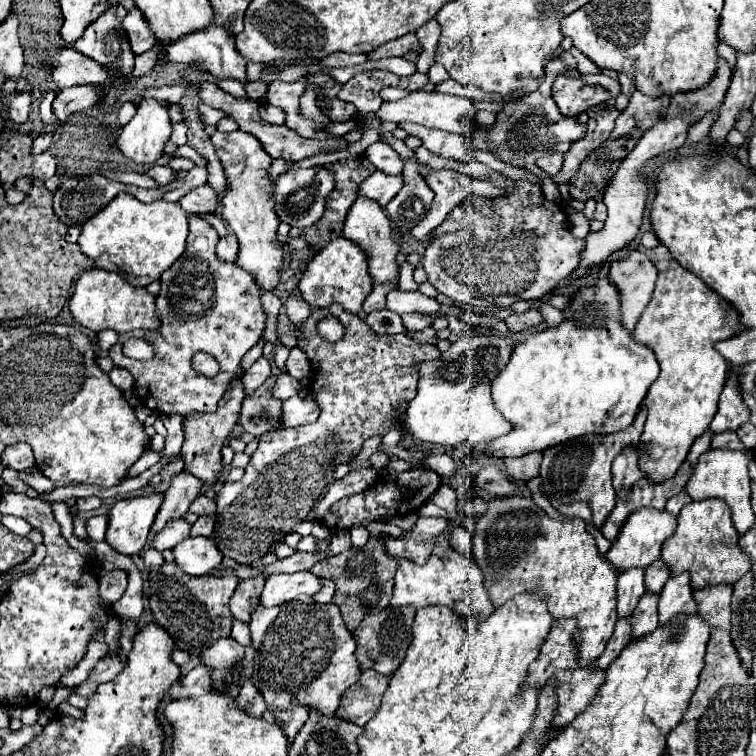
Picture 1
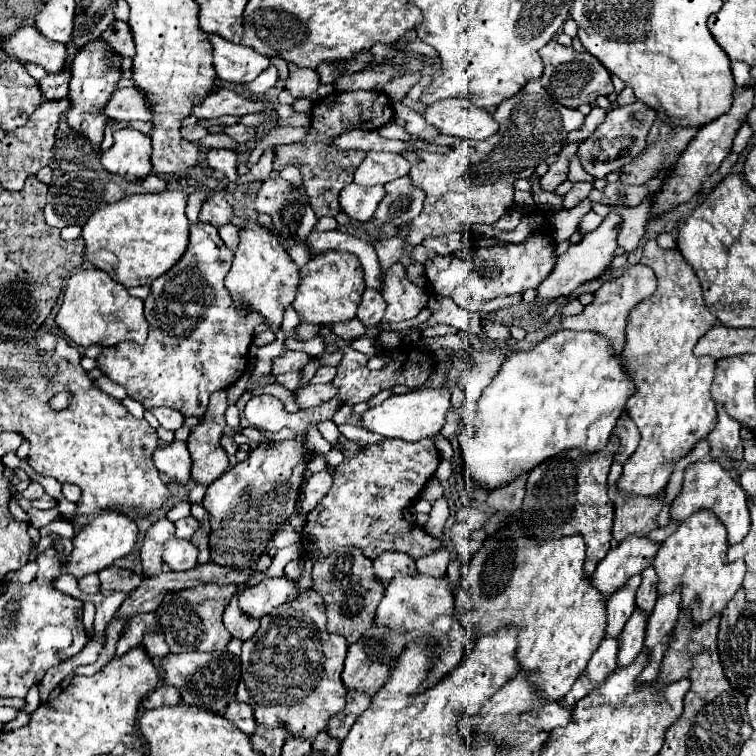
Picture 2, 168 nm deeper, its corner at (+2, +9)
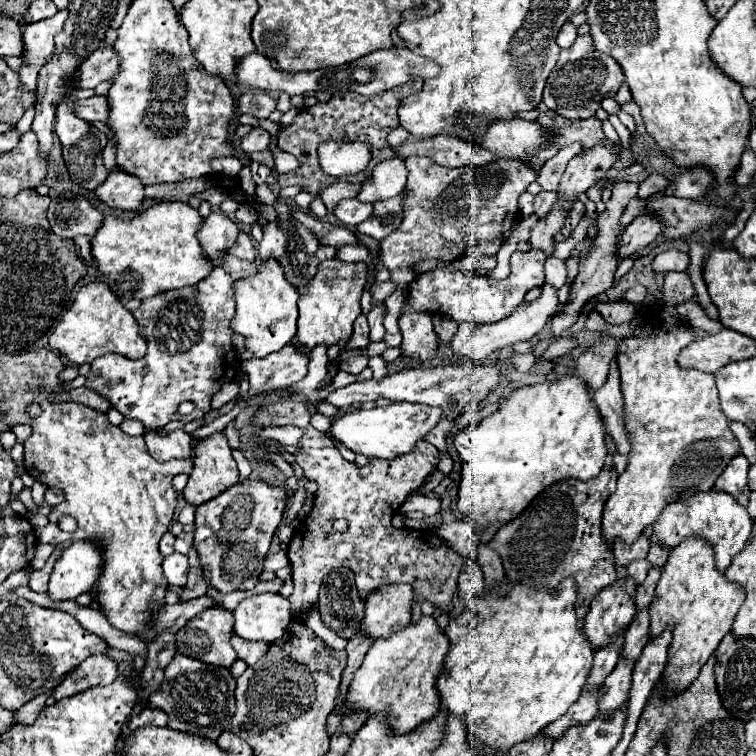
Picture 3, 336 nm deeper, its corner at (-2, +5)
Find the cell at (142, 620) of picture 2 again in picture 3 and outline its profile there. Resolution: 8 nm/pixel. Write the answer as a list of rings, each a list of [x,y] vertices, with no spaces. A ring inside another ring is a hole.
[[[207,594],[189,602],[177,602],[173,606],[165,606],[161,608],[161,616],[157,616],[157,632],[165,630],[177,632],[179,628],[183,628],[183,624],[187,624],[187,620],[191,620],[193,616],[211,606],[217,606],[217,602]]]

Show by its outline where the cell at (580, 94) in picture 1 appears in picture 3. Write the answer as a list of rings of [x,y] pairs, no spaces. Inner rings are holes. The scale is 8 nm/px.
[[[577,36],[575,44],[571,48],[561,50],[561,58],[555,66],[555,70],[549,74],[547,86],[543,91],[543,102],[549,110],[557,112],[565,118],[591,118],[601,108],[603,98],[613,98],[623,84],[625,76],[617,60],[613,60],[607,54],[601,54],[593,46],[591,36]],[[573,94],[573,96],[567,96]]]

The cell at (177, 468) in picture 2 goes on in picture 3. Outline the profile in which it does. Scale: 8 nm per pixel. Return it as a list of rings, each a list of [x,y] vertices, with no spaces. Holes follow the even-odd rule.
[[[145,430],[143,438],[149,454],[161,462],[173,458],[189,458],[193,454],[191,436],[187,432],[159,434],[159,430]]]

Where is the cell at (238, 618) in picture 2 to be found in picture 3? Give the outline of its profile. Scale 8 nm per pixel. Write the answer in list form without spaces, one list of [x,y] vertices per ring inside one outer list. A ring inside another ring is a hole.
[[[233,634],[233,638],[231,638],[231,646],[235,648],[237,656],[239,656],[247,666],[257,664],[257,660],[269,650],[269,644],[261,644],[261,642],[253,644],[253,642],[249,642],[249,640],[241,640],[237,634]]]

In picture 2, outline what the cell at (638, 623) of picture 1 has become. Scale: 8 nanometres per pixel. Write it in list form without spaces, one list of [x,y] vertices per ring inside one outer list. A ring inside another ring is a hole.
[[[635,608],[635,612],[627,620],[627,624],[619,636],[621,648],[617,654],[617,664],[631,664],[633,656],[637,656],[637,652],[641,652],[643,640],[645,640],[647,620],[649,620],[649,612]]]

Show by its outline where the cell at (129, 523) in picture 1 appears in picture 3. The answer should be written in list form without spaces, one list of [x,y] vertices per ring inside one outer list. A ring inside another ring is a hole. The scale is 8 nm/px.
[[[91,540],[73,542],[63,550],[61,558],[55,562],[47,596],[55,602],[75,600],[79,594],[95,586],[101,574],[101,548]]]

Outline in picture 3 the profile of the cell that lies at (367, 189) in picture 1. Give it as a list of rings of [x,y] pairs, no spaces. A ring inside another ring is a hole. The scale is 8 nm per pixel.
[[[349,198],[349,200],[341,200],[335,206],[333,216],[341,220],[345,226],[357,226],[359,222],[369,218],[369,212],[373,212],[371,204],[361,204],[357,198]]]

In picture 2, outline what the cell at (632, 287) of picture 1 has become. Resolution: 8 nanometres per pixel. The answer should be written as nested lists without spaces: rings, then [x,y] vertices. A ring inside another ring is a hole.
[[[635,264],[631,266],[623,276],[615,278],[615,280],[607,280],[603,282],[603,286],[593,294],[593,302],[589,306],[585,306],[585,310],[577,316],[561,316],[561,326],[563,328],[571,328],[571,330],[591,330],[591,332],[601,332],[603,336],[609,336],[613,340],[613,348],[615,352],[621,352],[625,346],[625,326],[627,326],[627,316],[631,312],[631,308],[635,308],[639,302],[643,302],[645,298],[649,298],[657,288],[657,280],[655,280],[655,272],[645,266],[645,264]]]

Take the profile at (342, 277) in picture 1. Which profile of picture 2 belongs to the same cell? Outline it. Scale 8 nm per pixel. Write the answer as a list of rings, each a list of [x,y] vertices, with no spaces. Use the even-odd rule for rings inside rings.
[[[331,250],[315,256],[301,270],[301,282],[295,294],[295,310],[301,314],[301,320],[313,324],[329,324],[329,322],[347,322],[355,318],[357,304],[361,302],[361,294],[365,290],[363,268],[355,254]]]

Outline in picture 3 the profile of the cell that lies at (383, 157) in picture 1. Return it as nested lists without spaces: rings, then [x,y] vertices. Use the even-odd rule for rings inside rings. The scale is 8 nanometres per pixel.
[[[391,158],[375,166],[373,174],[369,180],[363,182],[363,188],[357,196],[359,202],[377,202],[377,200],[387,200],[403,192],[407,180],[405,164],[401,158]]]

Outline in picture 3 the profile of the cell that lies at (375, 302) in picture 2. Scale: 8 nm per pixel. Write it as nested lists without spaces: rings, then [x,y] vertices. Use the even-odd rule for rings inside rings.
[[[359,316],[355,320],[355,326],[353,326],[353,336],[351,340],[345,344],[345,352],[349,350],[357,350],[357,348],[365,348],[369,344],[369,324],[367,324],[367,316]]]

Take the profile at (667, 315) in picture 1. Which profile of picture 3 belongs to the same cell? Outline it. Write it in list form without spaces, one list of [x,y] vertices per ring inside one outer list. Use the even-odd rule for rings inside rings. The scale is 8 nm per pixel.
[[[667,272],[663,298],[647,308],[647,320],[655,324],[655,336],[651,338],[623,338],[619,342],[617,364],[621,372],[621,392],[625,402],[625,430],[631,442],[631,454],[625,472],[617,480],[615,494],[609,496],[603,510],[603,536],[607,544],[613,544],[617,538],[625,544],[633,544],[645,530],[645,526],[653,524],[663,508],[671,502],[689,498],[697,492],[713,490],[715,480],[721,476],[725,466],[739,456],[741,446],[733,432],[729,430],[727,418],[719,404],[719,394],[715,386],[713,374],[703,374],[699,370],[683,370],[677,366],[679,352],[695,340],[695,332],[689,330],[677,312],[677,306],[693,300],[697,302],[695,288],[685,272]]]

